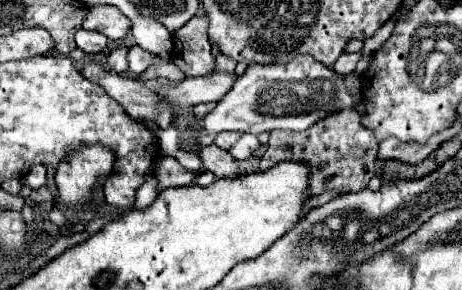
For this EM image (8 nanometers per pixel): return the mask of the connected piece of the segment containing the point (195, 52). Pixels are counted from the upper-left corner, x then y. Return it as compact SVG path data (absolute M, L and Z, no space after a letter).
M194 16L174 36L172 62L188 76L204 76L214 70L216 60L208 42L208 16Z

